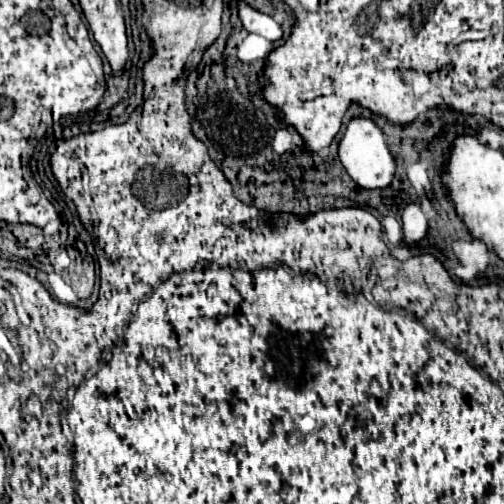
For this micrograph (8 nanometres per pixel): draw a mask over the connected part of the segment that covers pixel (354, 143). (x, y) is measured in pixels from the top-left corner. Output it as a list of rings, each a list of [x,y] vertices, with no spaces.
[[[354,118],[348,124],[346,134],[344,134],[340,148],[338,148],[338,156],[344,164],[344,168],[348,170],[348,174],[354,178],[354,182],[362,188],[386,188],[394,178],[396,162],[394,162],[386,142],[384,142],[382,130],[372,120]]]

